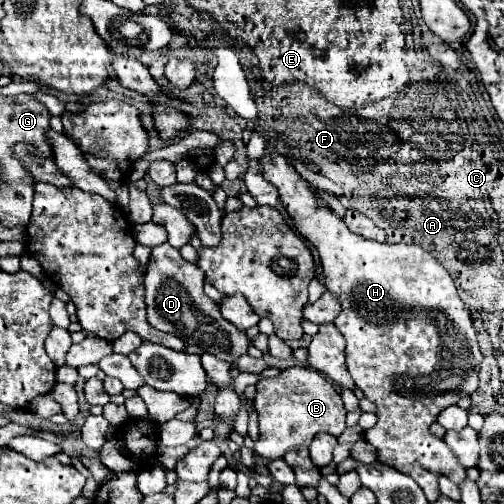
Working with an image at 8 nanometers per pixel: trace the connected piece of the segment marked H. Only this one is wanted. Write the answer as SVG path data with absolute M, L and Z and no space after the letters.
M266 149L258 161L264 179L278 189L280 203L290 215L294 229L318 251L326 291L330 291L342 305L342 313L336 317L334 325L346 339L348 371L356 387L362 389L364 397L374 401L378 407L378 421L364 433L364 439L376 449L378 461L392 465L400 473L408 473L424 489L428 501L434 503L440 495L438 475L448 475L454 483L464 479L464 467L454 459L452 451L442 439L430 435L428 427L436 421L444 407L454 405L462 395L472 395L478 389L478 367L482 353L468 307L458 297L456 285L448 271L422 247L406 243L388 245L354 235L344 225L344 219L312 191L306 179L302 179L302 175L284 155L272 155Z

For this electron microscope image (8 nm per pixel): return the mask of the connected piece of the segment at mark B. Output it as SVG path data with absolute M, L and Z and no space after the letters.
M288 367L278 377L260 379L256 383L254 409L258 413L260 439L254 453L266 461L282 459L288 449L310 447L316 433L330 433L338 437L346 425L346 409L336 385L310 367Z

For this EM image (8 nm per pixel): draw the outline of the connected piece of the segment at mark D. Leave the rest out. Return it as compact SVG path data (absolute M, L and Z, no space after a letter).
M162 243L152 249L148 269L144 273L144 287L148 323L152 323L152 327L158 331L172 333L184 339L188 345L200 345L206 353L212 353L216 359L222 359L230 365L246 353L246 333L236 331L236 327L222 317L218 303L204 293L204 273L194 263L186 261L170 243Z

